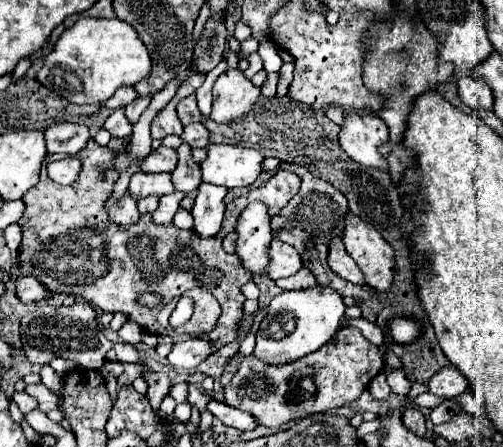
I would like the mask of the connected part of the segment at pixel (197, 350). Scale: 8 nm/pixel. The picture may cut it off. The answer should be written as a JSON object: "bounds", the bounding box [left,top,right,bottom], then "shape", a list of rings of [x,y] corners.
{"bounds":[168,337,212,369],"shape":[[[194,337],[184,343],[176,343],[168,355],[168,361],[172,367],[178,367],[178,369],[194,369],[210,355],[212,355],[210,341]]]}

